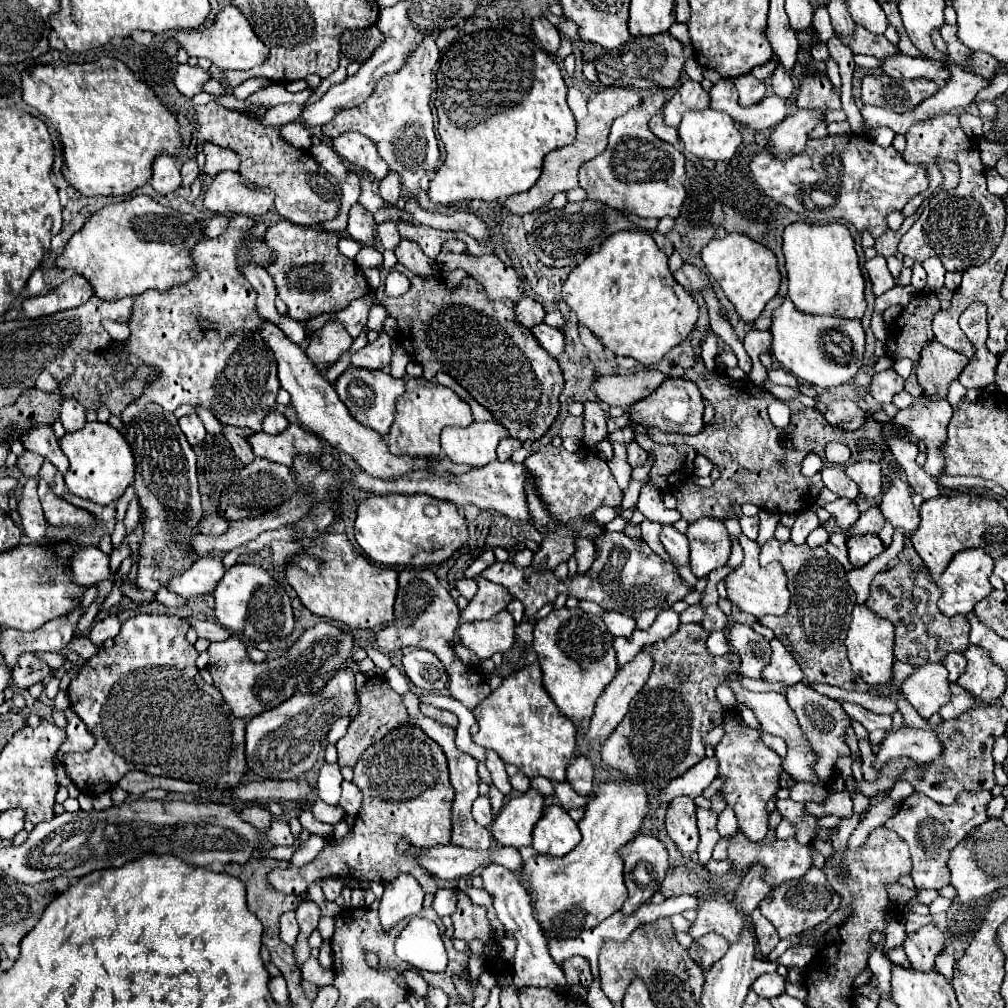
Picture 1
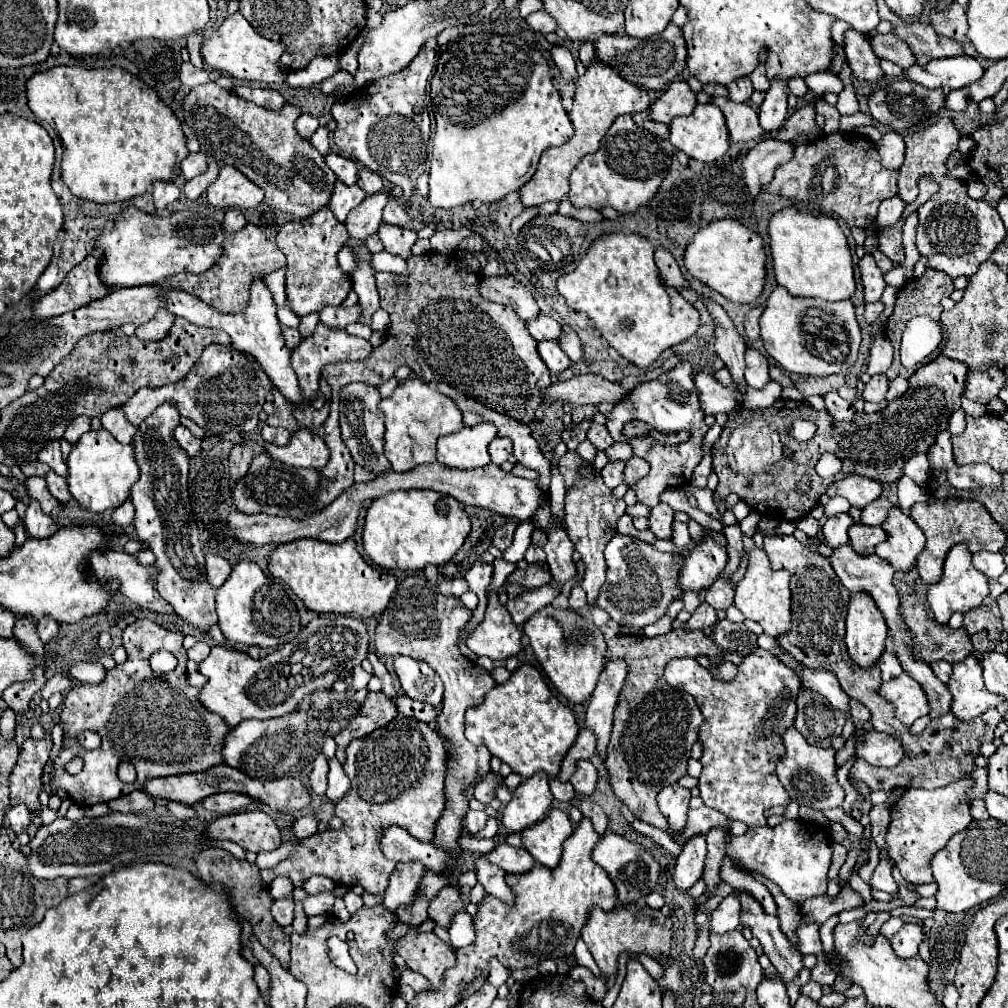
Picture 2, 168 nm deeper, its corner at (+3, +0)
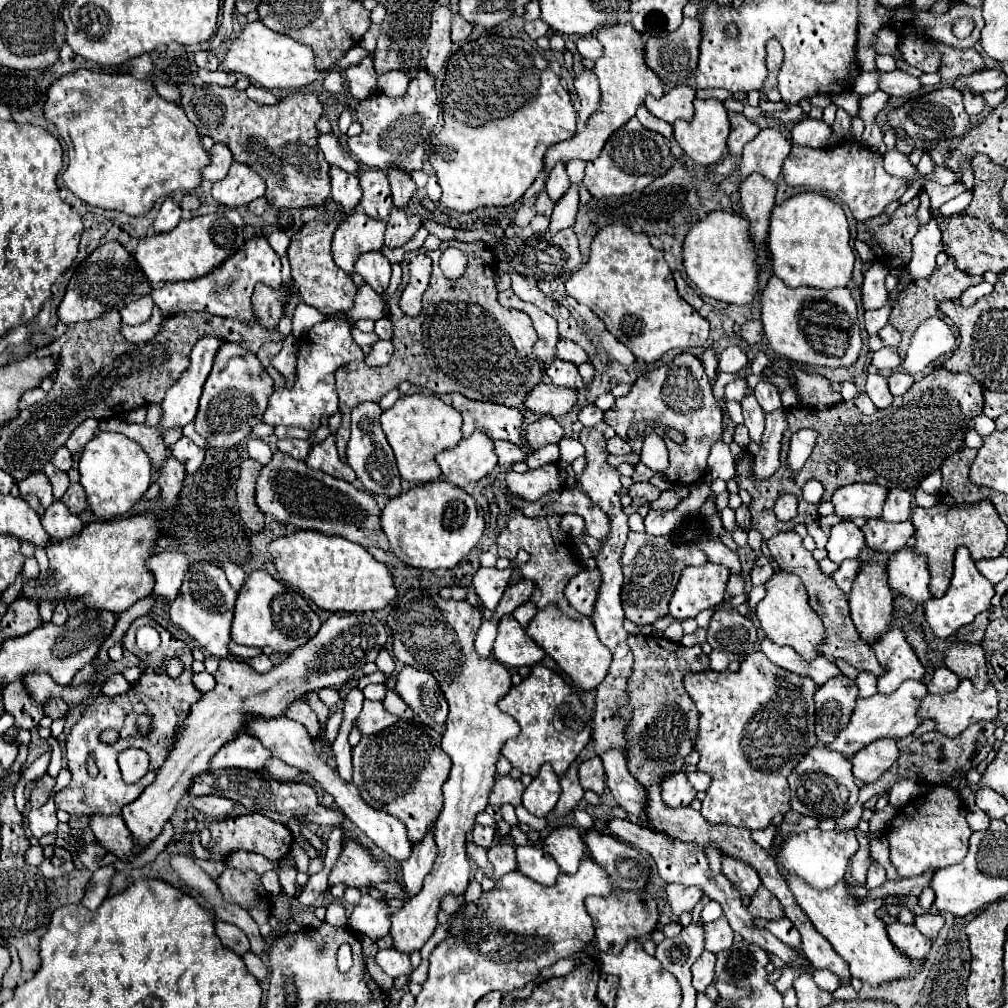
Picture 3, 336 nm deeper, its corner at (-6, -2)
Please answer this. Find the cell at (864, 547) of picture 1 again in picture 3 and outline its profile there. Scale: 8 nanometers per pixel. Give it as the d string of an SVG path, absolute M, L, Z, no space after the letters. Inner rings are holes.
M872 518L862 526L862 532L866 536L866 546L870 550L892 554L908 544L908 540L914 534L914 526L910 520L900 524L888 524L880 518Z

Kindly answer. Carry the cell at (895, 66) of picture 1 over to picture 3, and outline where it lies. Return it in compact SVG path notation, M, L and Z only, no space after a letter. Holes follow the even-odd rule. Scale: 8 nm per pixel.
M982 70L982 72L976 72L976 74L968 74L968 78L956 78L956 82L952 84L956 90L964 92L964 90L970 90L970 92L988 92L988 90L998 90L998 88L1004 88L1006 86L1006 76L1002 70Z

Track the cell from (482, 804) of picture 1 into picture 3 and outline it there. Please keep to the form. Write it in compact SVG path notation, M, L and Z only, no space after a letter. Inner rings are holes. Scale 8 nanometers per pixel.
M476 824L474 830L472 830L472 836L474 836L474 844L478 844L482 848L490 848L492 846L492 840L494 840L494 828Z

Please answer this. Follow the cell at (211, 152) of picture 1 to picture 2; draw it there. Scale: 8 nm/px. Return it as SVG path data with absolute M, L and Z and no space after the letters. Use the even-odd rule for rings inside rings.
M209 158L209 170L205 174L201 174L201 176L195 176L193 180L187 180L187 184L183 186L183 194L187 196L187 200L199 198L207 190L207 186L215 180L217 174L219 174L219 166L217 166L217 162L213 158Z

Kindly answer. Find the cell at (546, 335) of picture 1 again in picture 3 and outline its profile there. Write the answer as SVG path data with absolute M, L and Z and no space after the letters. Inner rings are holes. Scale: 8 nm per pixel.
M556 358L556 362L552 362L552 366L546 366L544 374L556 386L570 386L576 390L582 390L582 386L584 386L582 376L578 372L578 366L572 366L572 362L564 362L560 358Z

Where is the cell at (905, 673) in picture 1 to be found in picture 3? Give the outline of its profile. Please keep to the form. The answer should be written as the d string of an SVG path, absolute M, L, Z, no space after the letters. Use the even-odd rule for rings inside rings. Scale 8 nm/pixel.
M890 628L872 648L884 668L884 676L878 682L878 692L890 694L908 678L924 678L924 666L918 662L900 628Z

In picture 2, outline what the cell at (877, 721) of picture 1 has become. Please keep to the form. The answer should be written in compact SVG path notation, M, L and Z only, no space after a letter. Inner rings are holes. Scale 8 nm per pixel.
M799 664L795 672L801 676L803 686L825 696L833 704L833 708L839 708L841 712L849 710L849 696L841 690L839 680L835 678L835 672L825 668L807 668L803 664Z

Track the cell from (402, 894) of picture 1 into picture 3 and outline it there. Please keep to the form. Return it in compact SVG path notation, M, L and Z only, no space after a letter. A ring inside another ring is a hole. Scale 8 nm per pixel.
M430 830L422 842L414 844L412 856L406 862L402 862L402 882L410 898L420 892L426 874L432 870L434 858L436 858L436 842Z

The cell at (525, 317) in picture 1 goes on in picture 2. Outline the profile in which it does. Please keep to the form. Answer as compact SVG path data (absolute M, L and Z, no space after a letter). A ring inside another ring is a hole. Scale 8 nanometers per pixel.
M539 314L535 320L531 320L531 324L527 324L531 336L541 342L541 340L555 340L559 342L563 330L561 330L561 324L555 322L553 318L545 316L545 314Z

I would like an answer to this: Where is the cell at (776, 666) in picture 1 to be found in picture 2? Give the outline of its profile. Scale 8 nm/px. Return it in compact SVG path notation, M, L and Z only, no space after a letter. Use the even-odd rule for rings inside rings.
M753 650L751 654L743 656L741 664L737 666L735 678L729 682L723 682L715 678L707 668L699 666L695 658L675 658L665 666L665 680L683 692L689 692L699 710L705 716L705 722L699 728L699 742L703 744L703 756L699 762L703 764L701 776L699 776L699 796L705 806L723 812L731 820L745 822L747 826L763 826L765 816L763 810L771 806L787 806L791 800L783 792L783 786L777 780L775 764L779 756L785 754L783 736L793 724L797 716L797 694L801 690L799 676L787 668L779 658L775 658L767 650Z

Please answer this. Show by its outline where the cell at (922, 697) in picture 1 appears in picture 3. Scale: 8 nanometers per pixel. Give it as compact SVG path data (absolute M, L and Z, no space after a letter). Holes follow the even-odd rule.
M908 680L892 694L876 692L870 698L858 698L856 708L854 708L852 718L850 718L850 724L838 734L838 738L828 748L836 750L844 756L854 756L858 750L862 750L864 746L868 746L870 742L878 740L878 738L896 738L898 740L902 736L912 734L922 724L920 718L916 718L916 714L918 714L920 702L926 696L926 692L928 690L926 690L924 680L920 680L920 682Z

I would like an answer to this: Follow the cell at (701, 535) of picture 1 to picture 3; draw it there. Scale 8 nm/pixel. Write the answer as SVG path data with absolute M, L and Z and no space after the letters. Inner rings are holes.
M714 562L682 570L680 582L670 600L670 614L676 620L684 620L694 618L706 608L714 608L726 598L724 586L728 582L728 576L728 568Z

